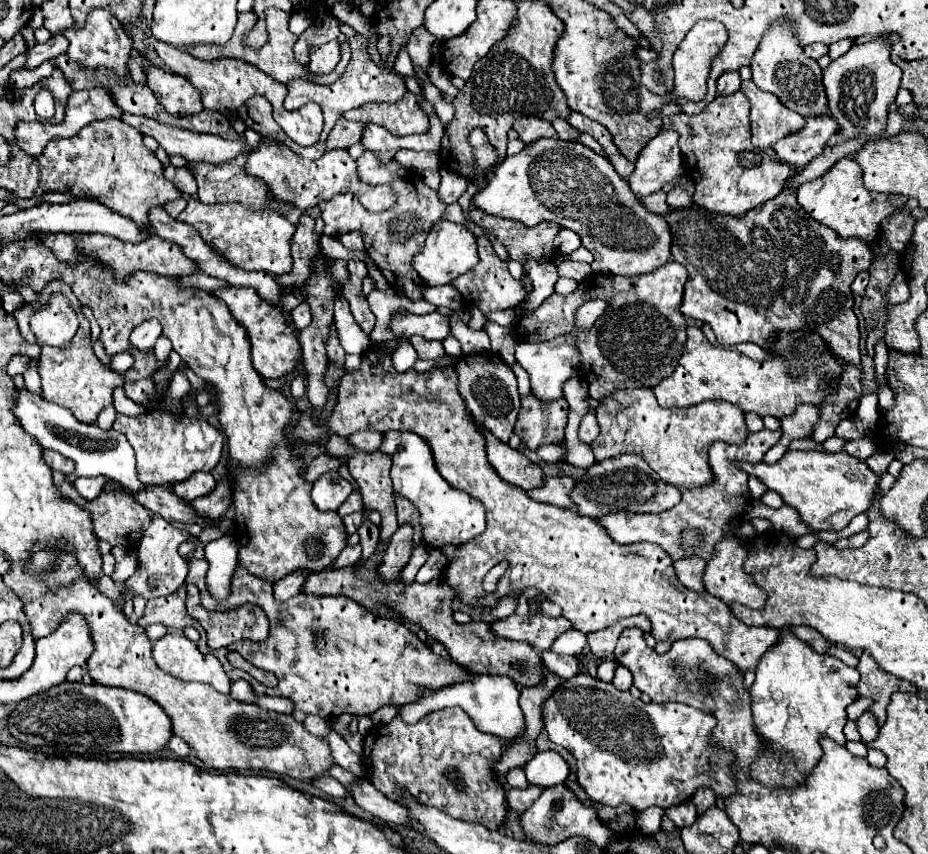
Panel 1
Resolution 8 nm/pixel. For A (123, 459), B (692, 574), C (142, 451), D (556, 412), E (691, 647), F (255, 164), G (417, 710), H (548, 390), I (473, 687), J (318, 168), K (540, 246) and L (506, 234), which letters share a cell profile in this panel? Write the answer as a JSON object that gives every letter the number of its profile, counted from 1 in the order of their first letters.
{"A":1,"B":2,"C":3,"D":4,"E":5,"F":6,"G":7,"H":8,"I":7,"J":6,"K":9,"L":9}

